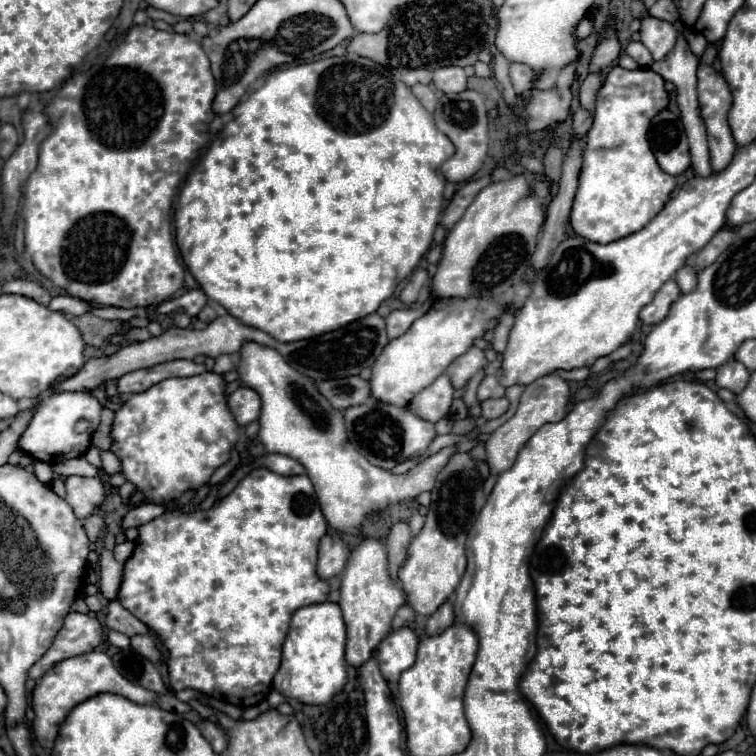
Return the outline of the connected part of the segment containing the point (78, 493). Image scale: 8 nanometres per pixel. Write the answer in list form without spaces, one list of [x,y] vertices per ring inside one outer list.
[[[69,476],[65,480],[65,488],[65,502],[73,508],[77,518],[87,518],[89,514],[93,514],[107,496],[107,488],[99,478]]]

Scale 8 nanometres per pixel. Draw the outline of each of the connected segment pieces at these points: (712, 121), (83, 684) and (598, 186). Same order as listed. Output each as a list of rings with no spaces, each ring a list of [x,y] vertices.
[[[699,66],[697,72],[699,86],[699,108],[707,126],[709,154],[713,172],[721,172],[729,160],[733,160],[733,152],[737,150],[729,124],[727,110],[731,106],[731,92],[721,74],[717,74],[711,66]]]
[[[93,650],[89,654],[81,654],[81,656],[75,656],[71,660],[61,660],[51,670],[47,670],[47,674],[37,682],[37,686],[33,690],[33,696],[31,696],[33,712],[35,712],[35,720],[31,722],[31,730],[35,734],[35,740],[45,750],[51,750],[53,740],[59,732],[59,724],[65,720],[69,710],[73,706],[77,706],[79,702],[83,702],[83,700],[87,700],[95,694],[101,694],[101,692],[119,694],[119,696],[125,696],[127,700],[137,702],[137,704],[151,704],[157,696],[155,692],[145,690],[145,688],[129,682],[127,678],[123,678],[119,674],[119,670],[115,670],[113,660],[101,650]]]
[[[613,66],[609,70],[603,86],[597,92],[593,128],[587,134],[579,188],[571,208],[571,226],[579,236],[599,244],[609,244],[613,240],[625,238],[645,228],[645,224],[649,224],[649,220],[653,220],[653,216],[657,216],[657,212],[661,212],[665,202],[671,198],[677,180],[659,168],[647,140],[651,118],[657,116],[657,112],[663,112],[667,106],[669,94],[665,90],[665,80],[657,72],[649,68],[625,70],[621,66]]]

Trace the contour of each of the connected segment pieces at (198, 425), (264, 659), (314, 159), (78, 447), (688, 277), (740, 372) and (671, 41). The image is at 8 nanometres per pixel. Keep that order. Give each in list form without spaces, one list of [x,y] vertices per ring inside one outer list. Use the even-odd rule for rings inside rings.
[[[203,372],[191,378],[169,378],[145,392],[133,394],[117,412],[111,426],[111,452],[121,460],[127,482],[145,492],[147,502],[175,500],[177,492],[209,484],[213,472],[229,460],[239,440],[239,424],[229,416],[227,382],[221,374]]]
[[[255,468],[251,470],[233,490],[229,496],[219,500],[211,510],[205,512],[165,512],[163,516],[139,526],[139,538],[135,542],[135,550],[131,558],[125,564],[123,570],[123,582],[117,594],[117,600],[127,608],[133,616],[137,616],[141,622],[145,622],[157,636],[159,640],[167,646],[169,650],[169,678],[171,678],[171,690],[179,692],[185,688],[193,688],[199,692],[205,692],[209,696],[219,696],[239,708],[255,706],[261,700],[267,698],[271,692],[271,682],[273,676],[277,674],[277,668],[281,664],[281,644],[287,636],[289,630],[289,620],[297,608],[309,606],[309,604],[319,604],[327,600],[329,594],[329,584],[315,574],[317,566],[317,544],[321,536],[327,532],[327,522],[323,518],[323,512],[317,504],[317,494],[313,492],[313,484],[307,474],[301,476],[281,476],[271,472],[269,468]]]
[[[347,54],[275,70],[259,90],[233,108],[231,120],[217,134],[199,166],[189,174],[175,206],[175,243],[189,272],[201,284],[201,290],[243,324],[259,328],[281,342],[321,336],[375,312],[393,294],[397,284],[417,268],[419,260],[431,248],[435,226],[440,222],[445,186],[441,164],[453,152],[453,142],[435,128],[433,116],[413,96],[411,88],[367,58]]]
[[[89,390],[81,392],[47,392],[39,398],[35,398],[33,406],[33,418],[29,420],[25,432],[21,434],[19,440],[19,450],[27,452],[31,458],[55,464],[61,458],[77,458],[83,456],[85,450],[91,444],[91,434],[99,426],[99,416],[101,416],[101,404]],[[79,420],[87,420],[89,428],[81,434],[75,432],[75,424]]]
[[[683,266],[679,272],[677,272],[677,276],[675,276],[675,280],[677,280],[677,284],[679,284],[679,288],[681,288],[681,292],[685,294],[685,292],[691,292],[693,288],[695,288],[695,284],[697,284],[697,270],[693,270],[693,266]]]
[[[729,360],[727,364],[723,364],[721,368],[717,368],[717,386],[719,388],[727,388],[735,394],[741,394],[745,390],[745,384],[749,382],[749,370],[735,360]]]
[[[653,16],[641,18],[639,34],[641,34],[641,42],[649,48],[655,60],[663,60],[671,52],[677,40],[677,30],[673,23],[653,18]]]

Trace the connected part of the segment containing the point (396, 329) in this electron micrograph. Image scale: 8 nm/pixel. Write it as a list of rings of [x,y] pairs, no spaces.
[[[393,310],[387,316],[387,336],[389,338],[397,338],[401,334],[405,334],[411,324],[423,314],[423,310]]]

